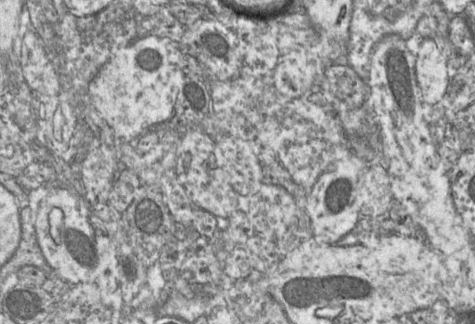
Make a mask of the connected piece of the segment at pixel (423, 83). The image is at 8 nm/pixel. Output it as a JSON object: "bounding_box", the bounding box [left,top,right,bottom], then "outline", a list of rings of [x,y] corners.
{"bounding_box":[415,38,451,105],"outline":[[[423,38],[415,55],[415,74],[425,104],[434,105],[446,94],[451,80],[449,63],[431,38]]]}

